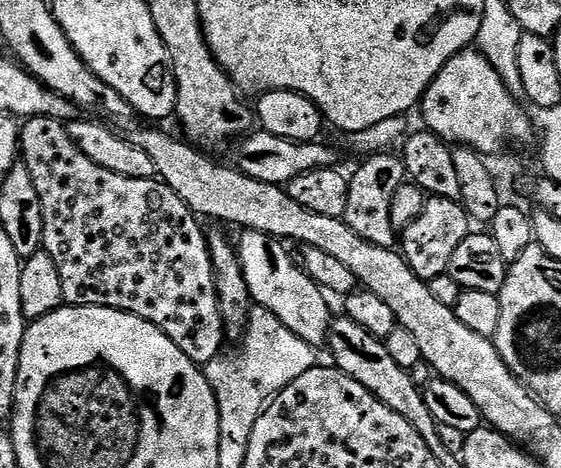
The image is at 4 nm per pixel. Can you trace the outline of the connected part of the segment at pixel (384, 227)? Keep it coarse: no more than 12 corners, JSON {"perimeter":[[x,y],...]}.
{"perimeter":[[392,151],[351,174],[343,221],[362,239],[393,248],[390,203],[405,184]]}

